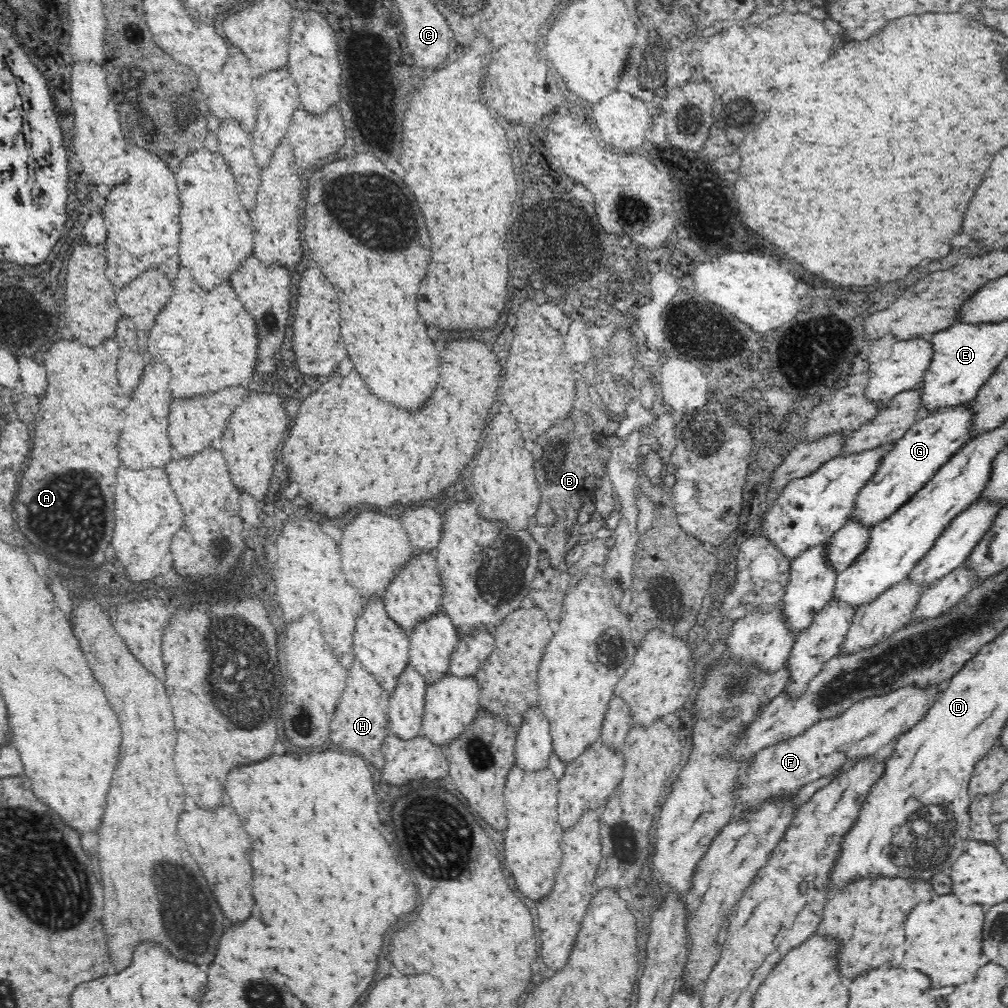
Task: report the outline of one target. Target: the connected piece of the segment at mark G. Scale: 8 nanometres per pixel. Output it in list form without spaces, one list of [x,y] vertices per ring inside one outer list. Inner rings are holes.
[[[971,404],[916,420],[906,435],[896,441],[880,459],[874,476],[858,489],[848,521],[870,529],[890,518],[918,490],[922,489],[960,448],[968,442],[971,424]]]

